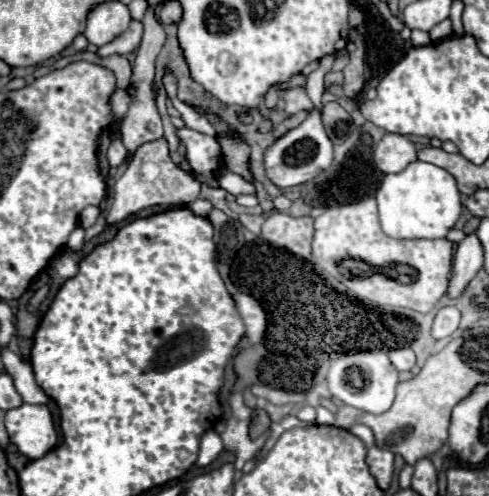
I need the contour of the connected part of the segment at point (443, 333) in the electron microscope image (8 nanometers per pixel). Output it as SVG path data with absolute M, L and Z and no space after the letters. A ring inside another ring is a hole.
M441 307L435 315L433 337L435 339L451 337L453 331L459 327L459 319L461 319L461 313L457 311L457 307Z

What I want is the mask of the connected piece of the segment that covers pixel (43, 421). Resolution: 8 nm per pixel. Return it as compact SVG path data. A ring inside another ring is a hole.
M23 403L9 409L5 415L5 429L11 445L29 459L43 457L58 440L51 413L45 405Z

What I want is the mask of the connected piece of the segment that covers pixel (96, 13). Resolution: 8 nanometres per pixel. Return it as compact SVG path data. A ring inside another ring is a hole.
M109 1L95 5L87 15L87 29L85 37L89 43L101 47L109 41L113 41L119 33L123 33L129 27L131 15L127 5L121 1Z

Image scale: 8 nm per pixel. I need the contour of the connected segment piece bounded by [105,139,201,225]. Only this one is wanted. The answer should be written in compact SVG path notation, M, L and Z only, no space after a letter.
M157 139L157 141L141 145L135 151L135 157L131 159L127 171L115 183L113 205L107 211L105 219L107 219L107 225L115 225L115 223L127 219L129 215L135 215L147 207L155 207L155 205L159 205L159 207L181 207L181 205L195 201L199 197L199 191L201 191L201 183L197 183L189 173L181 171L169 157L167 141Z

